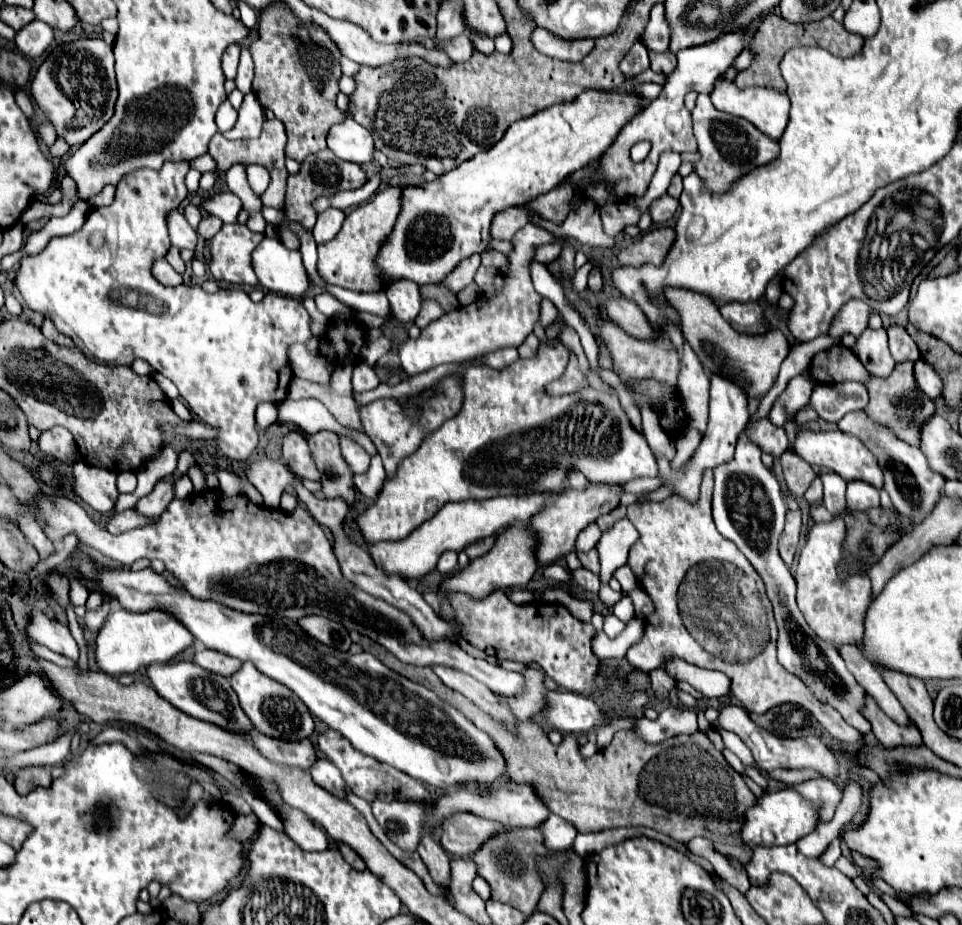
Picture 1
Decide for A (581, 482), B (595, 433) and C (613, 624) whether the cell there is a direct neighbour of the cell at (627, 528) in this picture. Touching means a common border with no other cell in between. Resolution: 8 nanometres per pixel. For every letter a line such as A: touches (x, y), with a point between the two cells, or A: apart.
A: apart
B: apart
C: apart

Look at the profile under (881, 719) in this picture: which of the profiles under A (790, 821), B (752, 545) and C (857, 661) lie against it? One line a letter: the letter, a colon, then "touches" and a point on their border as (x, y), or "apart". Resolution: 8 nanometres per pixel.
A: apart
B: touches (865, 715)
C: touches (886, 713)

